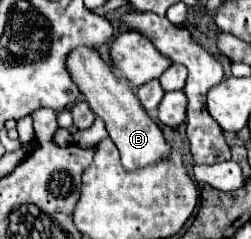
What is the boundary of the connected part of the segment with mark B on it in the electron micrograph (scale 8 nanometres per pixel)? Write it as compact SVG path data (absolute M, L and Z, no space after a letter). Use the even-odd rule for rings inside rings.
M76 47L76 51L70 51L66 67L78 91L86 97L86 103L90 105L90 109L96 113L96 117L100 117L106 123L108 137L118 147L120 157L122 157L122 167L126 171L154 165L170 155L170 145L166 143L158 123L148 117L142 103L128 87L128 81L124 77L122 79L116 77L110 65L100 57L96 49Z

